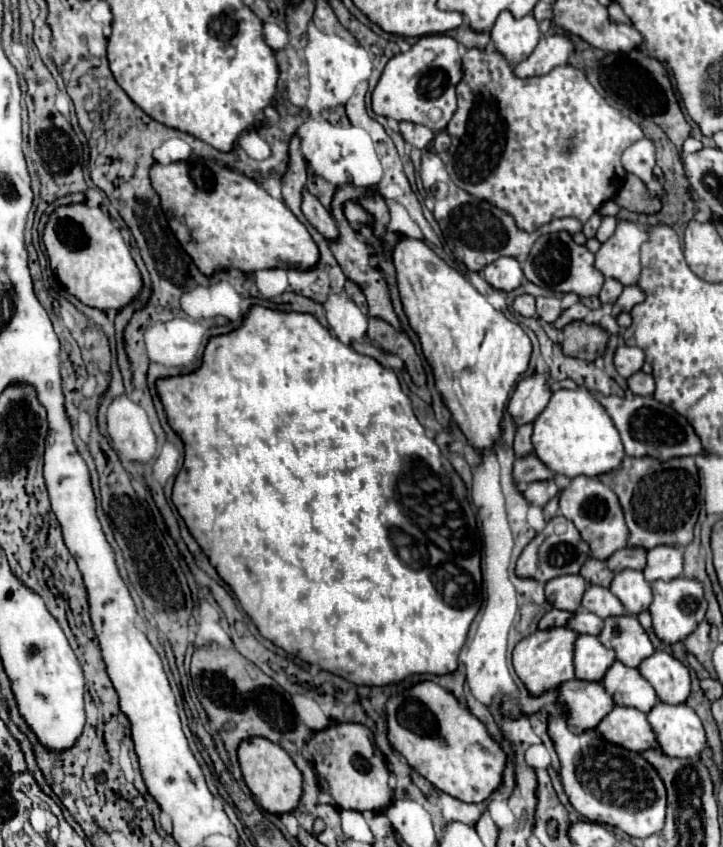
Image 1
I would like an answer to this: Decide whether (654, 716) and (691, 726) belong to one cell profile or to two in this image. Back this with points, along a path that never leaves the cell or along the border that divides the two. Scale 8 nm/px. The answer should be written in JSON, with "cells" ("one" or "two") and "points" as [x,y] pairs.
{"cells":"one","points":[[675,717]]}

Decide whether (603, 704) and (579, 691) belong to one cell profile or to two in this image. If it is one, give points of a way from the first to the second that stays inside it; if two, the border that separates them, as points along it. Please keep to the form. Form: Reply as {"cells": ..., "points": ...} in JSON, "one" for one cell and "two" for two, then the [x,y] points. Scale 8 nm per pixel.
{"cells":"one","points":[[595,705]]}

